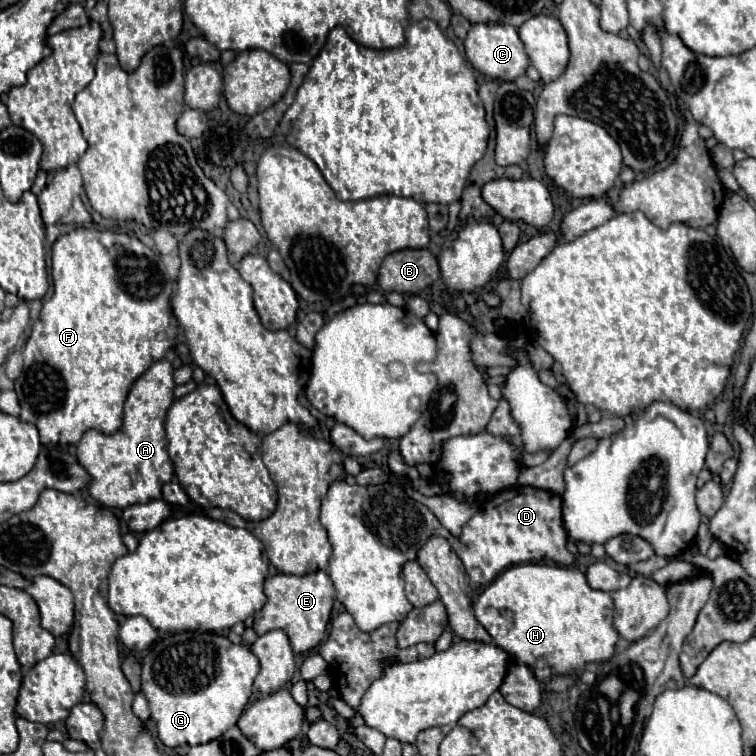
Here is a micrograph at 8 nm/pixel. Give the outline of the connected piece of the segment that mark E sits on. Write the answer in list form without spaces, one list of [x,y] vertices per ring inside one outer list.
[[[316,570],[316,572],[304,574],[304,576],[274,574],[274,576],[266,578],[264,592],[268,596],[268,602],[254,616],[254,630],[258,636],[262,636],[270,630],[282,628],[288,634],[290,644],[296,654],[312,650],[322,642],[328,620],[330,620],[330,610],[334,604],[334,584],[324,570]]]

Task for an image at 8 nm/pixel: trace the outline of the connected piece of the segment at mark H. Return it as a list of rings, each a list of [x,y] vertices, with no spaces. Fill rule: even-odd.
[[[516,564],[506,568],[476,600],[474,614],[492,636],[494,644],[512,654],[520,664],[528,664],[538,680],[554,674],[572,674],[588,662],[602,662],[614,654],[618,632],[612,626],[612,596],[594,590],[586,582],[586,574],[570,566],[552,564]]]

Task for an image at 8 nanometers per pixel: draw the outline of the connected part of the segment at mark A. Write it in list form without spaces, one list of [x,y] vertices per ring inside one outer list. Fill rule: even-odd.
[[[166,358],[154,362],[128,392],[122,428],[114,434],[88,430],[78,442],[78,460],[92,476],[90,494],[102,506],[124,510],[132,504],[162,498],[162,486],[174,476],[174,464],[168,456],[164,432],[166,412],[174,402],[172,372],[172,364]]]

